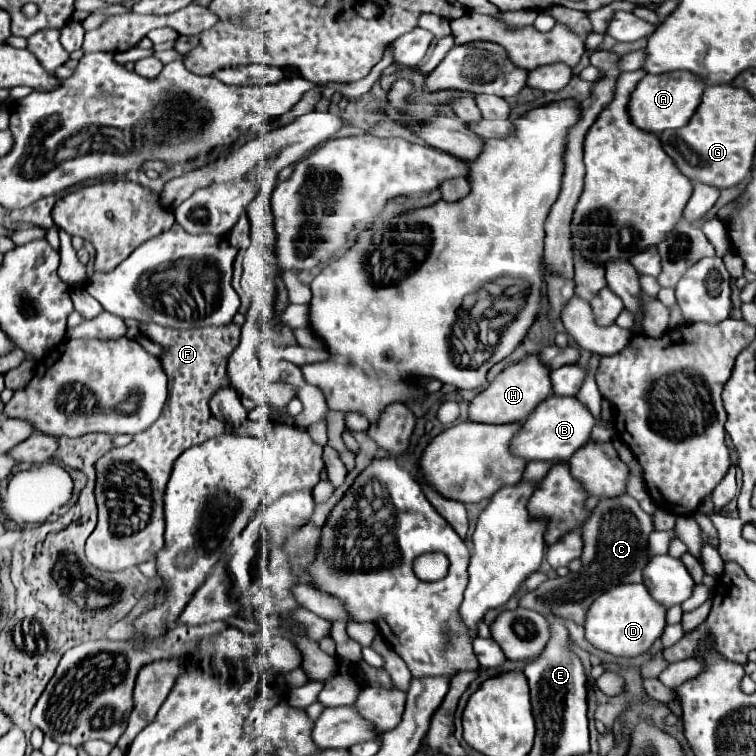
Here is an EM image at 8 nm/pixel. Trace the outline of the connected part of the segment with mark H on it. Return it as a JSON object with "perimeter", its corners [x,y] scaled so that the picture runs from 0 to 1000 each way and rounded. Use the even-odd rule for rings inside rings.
{"perimeter":[[[701,470],[693,478],[667,488],[656,504],[640,515],[619,541],[619,549],[630,560],[677,560],[677,557],[693,557],[714,530],[720,530],[730,520],[730,504],[728,504],[728,488],[717,483],[714,470]]]}

